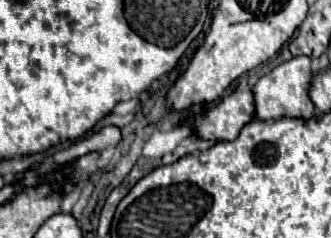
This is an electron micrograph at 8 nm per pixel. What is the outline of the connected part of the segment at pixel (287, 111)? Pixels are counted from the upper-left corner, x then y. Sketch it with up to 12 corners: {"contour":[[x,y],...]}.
{"contour":[[294,57],[252,87],[256,119],[312,119],[312,61]]}

